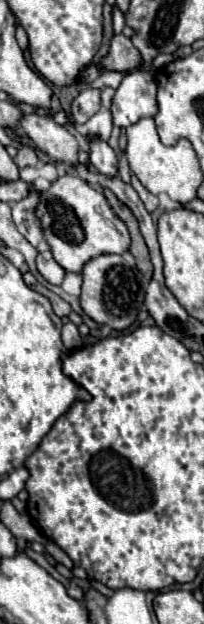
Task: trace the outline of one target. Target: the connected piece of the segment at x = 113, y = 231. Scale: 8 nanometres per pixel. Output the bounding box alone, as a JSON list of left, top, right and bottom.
[36,173,130,275]

